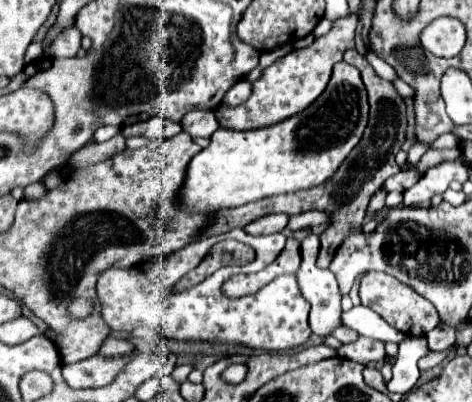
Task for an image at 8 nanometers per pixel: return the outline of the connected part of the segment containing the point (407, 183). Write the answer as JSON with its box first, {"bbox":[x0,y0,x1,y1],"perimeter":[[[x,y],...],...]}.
{"bbox":[384,171,420,191],"perimeter":[[[400,171],[398,175],[390,177],[390,179],[384,183],[384,189],[386,189],[386,191],[406,191],[406,189],[412,187],[418,179],[420,179],[420,175],[418,175],[416,171]]]}

